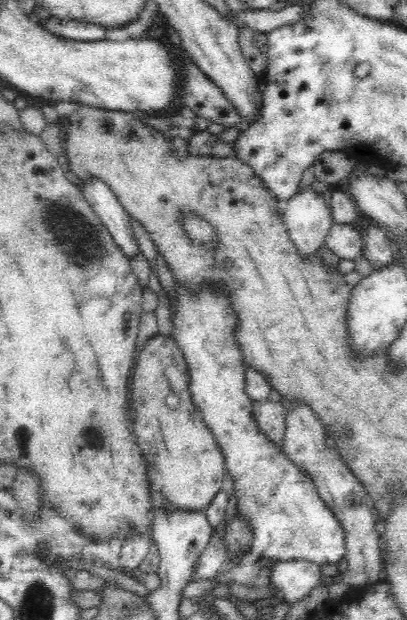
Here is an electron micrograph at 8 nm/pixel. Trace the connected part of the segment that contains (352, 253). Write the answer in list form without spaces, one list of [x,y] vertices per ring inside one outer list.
[[[337,224],[331,227],[325,244],[327,247],[343,260],[355,260],[361,256],[364,243],[361,243],[357,229],[351,224]]]

